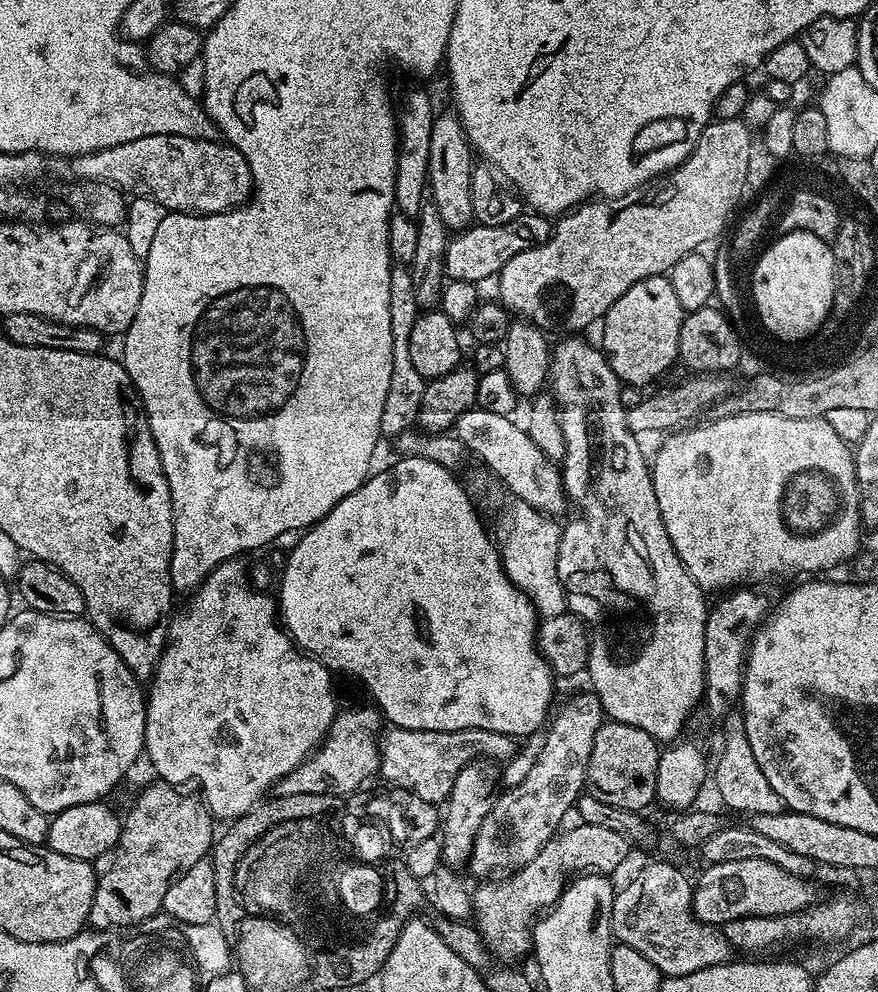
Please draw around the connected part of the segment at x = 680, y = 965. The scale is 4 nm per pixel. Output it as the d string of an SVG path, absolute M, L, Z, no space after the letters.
M648 864L624 889L612 898L612 935L619 943L646 954L664 976L694 974L694 970L706 970L710 966L722 966L733 959L734 949L717 925L702 922L692 912L691 879L687 880L672 864Z

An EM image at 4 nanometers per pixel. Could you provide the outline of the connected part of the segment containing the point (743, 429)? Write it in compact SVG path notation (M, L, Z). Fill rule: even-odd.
M737 412L719 418L712 418L709 424L700 424L697 428L693 426L685 427L683 430L673 431L671 434L665 435L664 441L660 444L660 449L653 455L650 460L652 469L652 481L654 482L654 498L658 498L658 510L662 514L662 526L666 526L666 534L670 534L670 542L674 546L674 550L678 554L678 558L682 562L682 566L686 566L686 570L690 574L690 578L694 578L694 582L699 588L711 590L711 588L724 588L720 590L732 590L737 586L756 586L759 580L772 580L775 576L792 576L795 572L808 572L804 574L824 574L827 568L836 568L839 564L855 561L860 548L860 530L862 531L862 523L860 521L860 500L858 482L855 478L855 458L853 449L846 442L842 442L842 438L838 438L836 433L830 426L830 422L826 418L786 418L782 414L774 414L773 412Z

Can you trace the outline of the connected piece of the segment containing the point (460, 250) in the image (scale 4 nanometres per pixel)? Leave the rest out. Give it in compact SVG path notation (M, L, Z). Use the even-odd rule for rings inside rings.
M531 210L521 211L518 218L506 222L506 226L486 226L476 224L457 231L448 241L448 249L444 254L444 274L449 281L461 280L467 284L479 285L480 280L499 277L502 266L514 258L514 254L522 254L522 250L530 250L534 246L544 244L552 237L554 224L549 217Z

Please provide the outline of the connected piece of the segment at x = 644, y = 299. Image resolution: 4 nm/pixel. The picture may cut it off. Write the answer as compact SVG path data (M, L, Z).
M651 276L634 282L614 306L602 317L604 344L602 351L614 374L625 385L645 386L656 380L680 355L680 327L685 318L683 306L674 294L669 277Z

